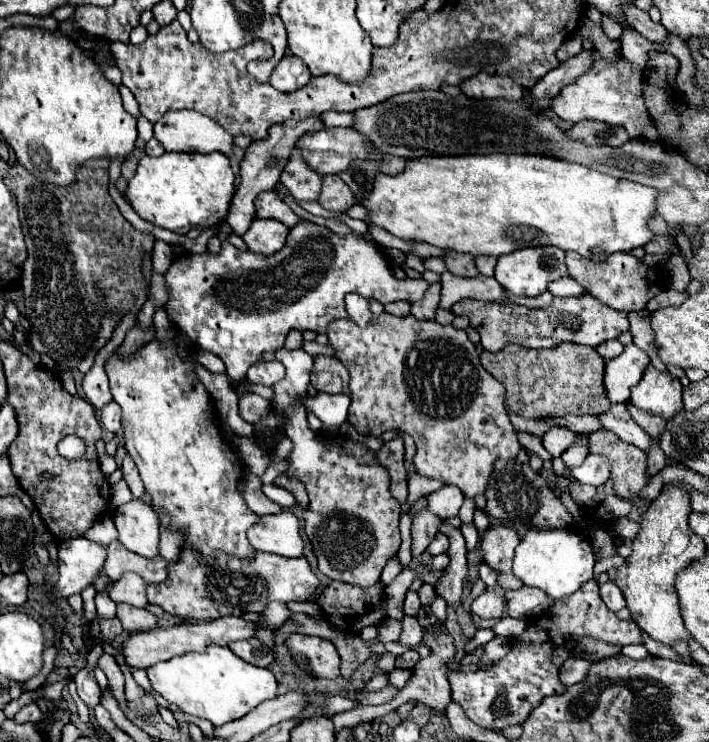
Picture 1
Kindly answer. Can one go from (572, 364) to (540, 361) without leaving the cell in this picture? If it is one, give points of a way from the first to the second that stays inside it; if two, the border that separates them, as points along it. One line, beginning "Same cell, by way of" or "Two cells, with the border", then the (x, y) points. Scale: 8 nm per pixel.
Same cell, by way of (550, 356)

